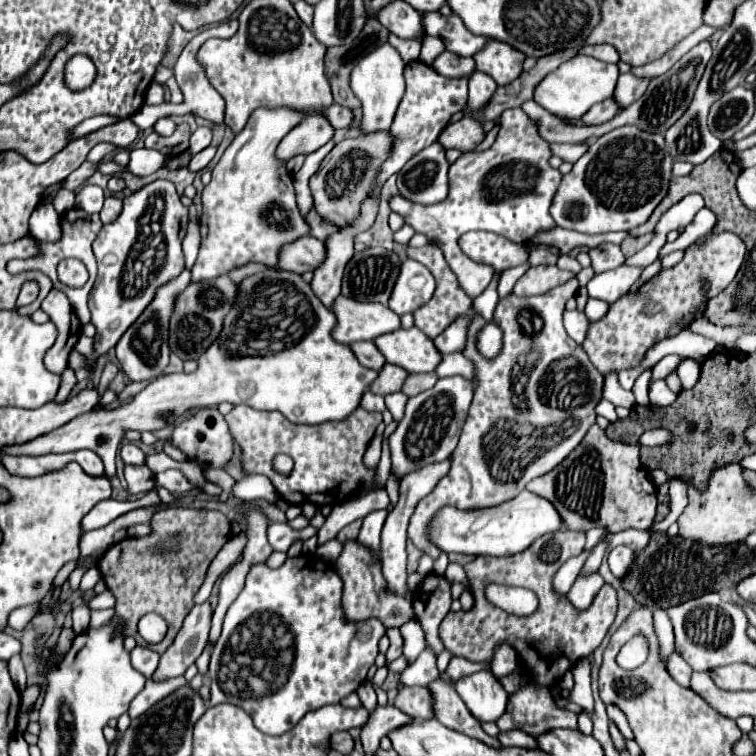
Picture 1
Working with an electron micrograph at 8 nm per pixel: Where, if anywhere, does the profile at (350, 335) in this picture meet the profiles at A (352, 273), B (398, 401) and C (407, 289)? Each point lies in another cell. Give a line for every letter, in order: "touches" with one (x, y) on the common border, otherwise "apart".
A: touches (364, 301)
B: apart
C: touches (394, 311)

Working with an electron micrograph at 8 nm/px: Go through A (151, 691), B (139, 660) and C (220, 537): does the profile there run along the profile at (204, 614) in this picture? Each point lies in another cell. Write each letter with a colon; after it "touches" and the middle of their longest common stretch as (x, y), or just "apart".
A: touches (168, 677)
B: touches (157, 667)
C: touches (178, 631)

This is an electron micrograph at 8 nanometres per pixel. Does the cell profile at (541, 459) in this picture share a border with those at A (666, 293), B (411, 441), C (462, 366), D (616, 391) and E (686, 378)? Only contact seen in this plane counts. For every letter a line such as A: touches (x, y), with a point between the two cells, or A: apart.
A: touches (591, 361)
B: touches (464, 422)
C: touches (473, 363)
D: touches (603, 387)
E: apart

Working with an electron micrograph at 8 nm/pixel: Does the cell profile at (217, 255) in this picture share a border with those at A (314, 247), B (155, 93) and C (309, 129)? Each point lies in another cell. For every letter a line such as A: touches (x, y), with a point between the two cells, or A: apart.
A: touches (287, 244)
B: apart
C: touches (283, 138)

